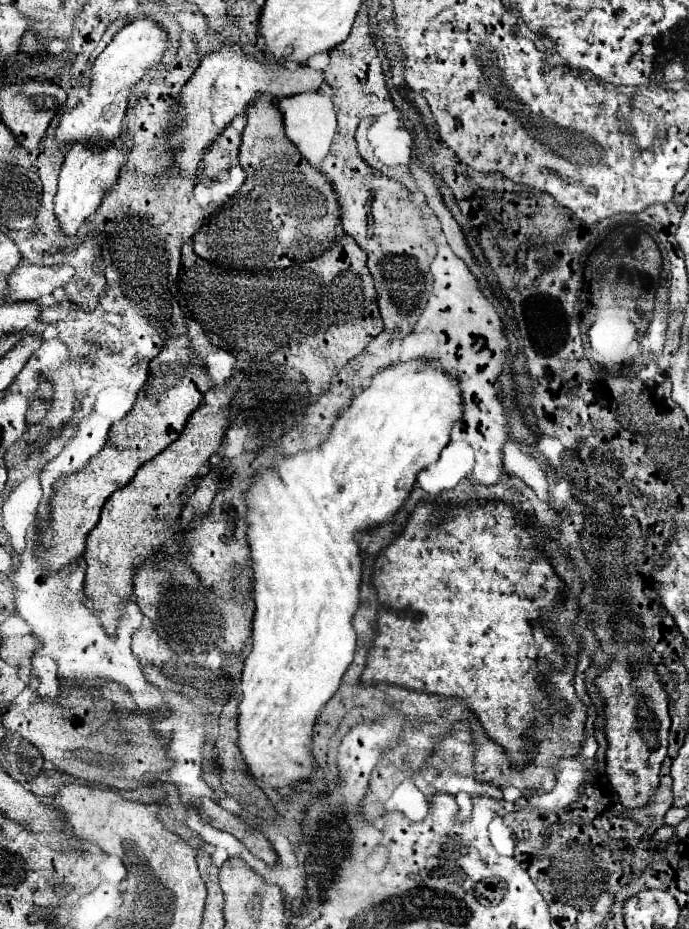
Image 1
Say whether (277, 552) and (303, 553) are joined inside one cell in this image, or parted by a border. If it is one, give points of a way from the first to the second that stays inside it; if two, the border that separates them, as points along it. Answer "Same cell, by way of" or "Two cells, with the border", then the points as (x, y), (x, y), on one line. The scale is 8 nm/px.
Same cell, by way of (289, 556)

